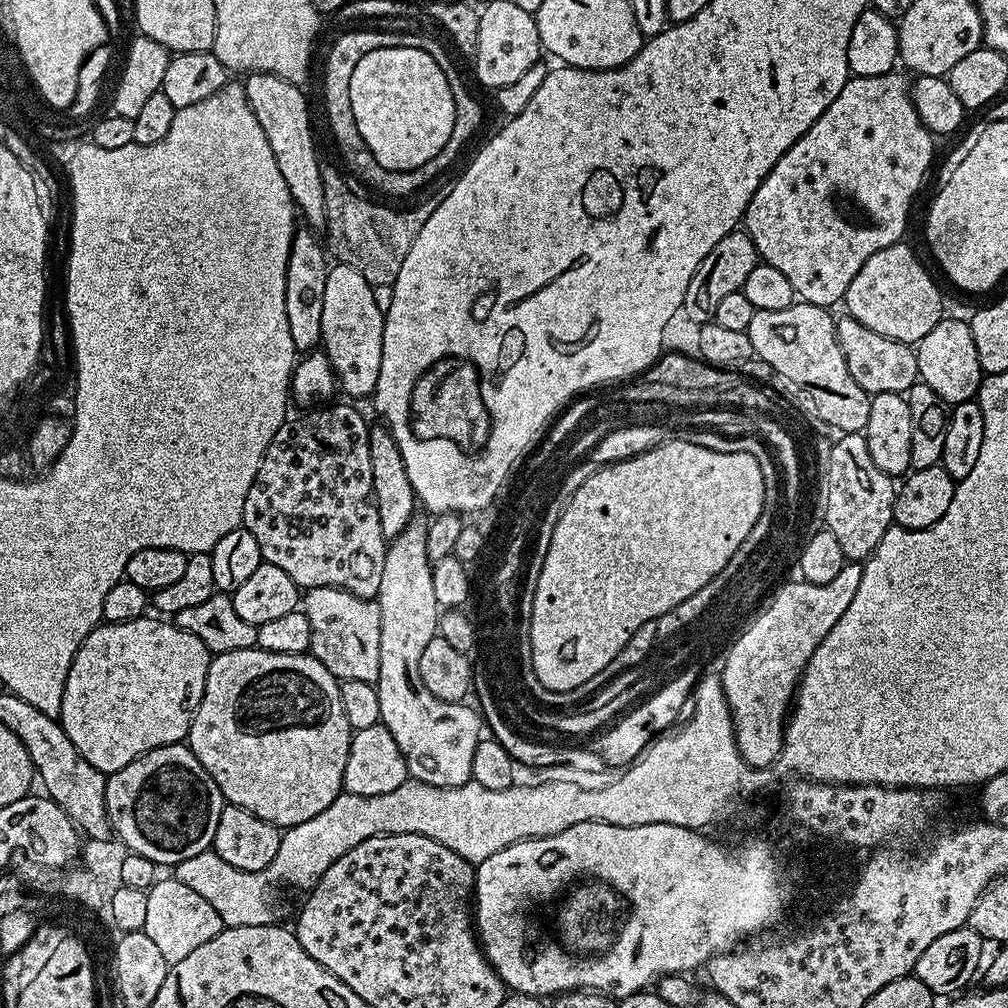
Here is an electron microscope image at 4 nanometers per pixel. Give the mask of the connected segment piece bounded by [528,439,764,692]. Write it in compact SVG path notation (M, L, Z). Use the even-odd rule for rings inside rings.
M669 439L666 446L649 448L643 455L627 462L600 466L596 473L590 475L588 484L584 484L584 488L577 493L576 500L570 501L568 513L561 518L560 527L552 539L551 552L543 553L539 561L541 574L538 576L537 590L534 591L532 620L529 622L529 638L534 642L534 673L546 690L568 692L576 686L582 686L594 674L606 670L606 666L614 662L618 650L630 642L632 635L638 634L638 626L646 626L646 622L657 620L660 615L697 593L700 585L710 582L726 566L726 562L730 562L732 552L738 550L746 534L754 530L754 522L761 514L764 502L763 478L757 471L756 459L743 454L718 454L713 448L694 446L693 441L688 440Z

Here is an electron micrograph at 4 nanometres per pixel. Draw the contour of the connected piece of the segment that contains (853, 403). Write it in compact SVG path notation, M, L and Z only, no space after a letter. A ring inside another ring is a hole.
M797 302L786 310L756 311L747 333L752 351L765 360L777 372L780 379L801 388L810 399L810 407L837 433L863 433L870 418L872 397L858 382L854 382L850 370L846 370L846 358L838 346L836 320L826 308Z

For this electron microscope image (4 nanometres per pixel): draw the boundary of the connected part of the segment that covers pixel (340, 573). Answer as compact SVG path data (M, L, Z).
M344 403L305 411L297 420L285 419L264 451L258 474L246 494L242 526L254 534L261 561L286 570L297 588L330 586L371 600L378 594L378 586L382 586L382 566L386 562L388 544L372 498L370 424L364 421L358 409L351 408L351 403Z

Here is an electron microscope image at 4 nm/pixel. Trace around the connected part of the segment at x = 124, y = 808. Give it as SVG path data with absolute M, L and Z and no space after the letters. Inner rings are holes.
M184 742L150 750L134 762L122 766L122 770L111 773L106 779L104 797L115 839L120 839L129 853L150 858L150 862L158 866L174 866L178 862L186 862L186 858L194 858L194 854L209 851L214 830L218 830L218 818L226 803L214 778L210 778L202 762L198 762L192 749Z

